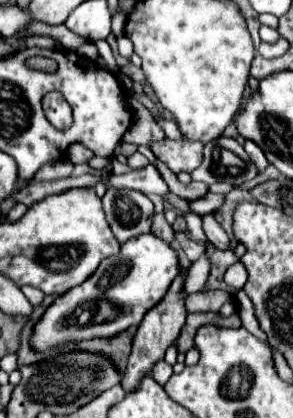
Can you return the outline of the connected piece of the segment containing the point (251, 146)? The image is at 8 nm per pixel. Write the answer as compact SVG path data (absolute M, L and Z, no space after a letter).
M246 139L246 143L244 143L244 149L246 149L246 153L250 155L250 159L258 165L258 169L260 171L264 171L266 169L266 165L268 165L268 159L264 157L264 153L262 153L262 149L254 143L254 141L250 141L250 139Z

